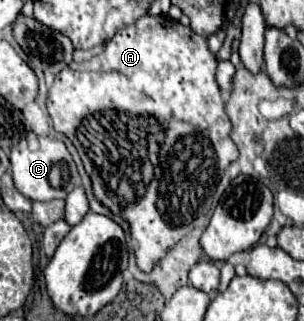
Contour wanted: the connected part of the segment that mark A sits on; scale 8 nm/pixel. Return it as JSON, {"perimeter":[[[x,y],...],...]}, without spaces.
{"perimeter":[[[141,16],[135,24],[121,28],[111,42],[107,44],[105,52],[95,56],[89,64],[91,68],[85,70],[75,70],[75,68],[63,68],[57,76],[53,86],[49,88],[49,96],[47,96],[47,108],[53,120],[53,128],[61,134],[65,134],[77,148],[83,166],[87,170],[87,174],[91,176],[93,182],[93,192],[95,196],[117,216],[127,218],[129,226],[131,226],[131,236],[135,242],[135,254],[137,254],[137,264],[143,272],[151,270],[151,266],[155,266],[155,262],[159,262],[159,258],[163,258],[163,254],[167,254],[167,250],[171,250],[171,246],[175,246],[175,242],[179,242],[179,238],[183,238],[183,234],[191,232],[193,228],[201,226],[209,208],[211,208],[211,200],[215,194],[215,186],[219,184],[225,168],[229,162],[233,162],[237,158],[237,150],[235,144],[229,138],[231,132],[231,122],[227,122],[227,114],[223,110],[223,98],[221,98],[221,90],[215,82],[215,66],[217,66],[217,58],[215,54],[211,54],[207,50],[207,40],[199,34],[195,34],[189,26],[183,26],[181,22],[175,22],[167,16]]]}

